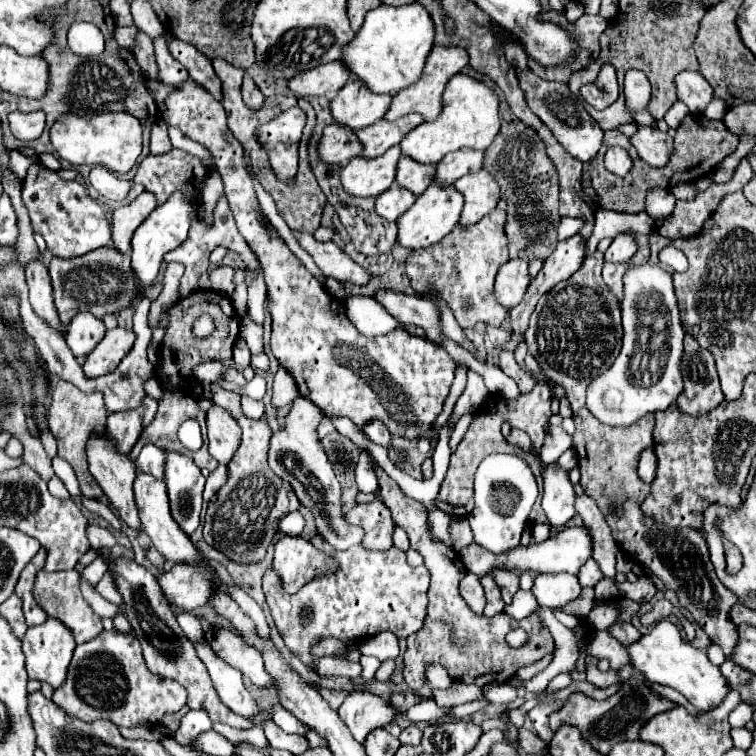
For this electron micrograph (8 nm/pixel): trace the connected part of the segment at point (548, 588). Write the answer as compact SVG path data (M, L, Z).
M560 572L560 574L542 574L536 576L532 594L536 596L538 606L546 608L562 608L574 598L580 596L580 582L576 576Z

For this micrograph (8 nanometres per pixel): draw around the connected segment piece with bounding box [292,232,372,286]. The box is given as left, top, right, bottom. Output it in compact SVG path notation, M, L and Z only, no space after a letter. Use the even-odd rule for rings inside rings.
M294 234L298 244L314 258L324 276L332 276L336 280L346 280L356 286L364 286L372 280L370 270L356 264L348 254L344 254L334 242L318 242L312 234Z

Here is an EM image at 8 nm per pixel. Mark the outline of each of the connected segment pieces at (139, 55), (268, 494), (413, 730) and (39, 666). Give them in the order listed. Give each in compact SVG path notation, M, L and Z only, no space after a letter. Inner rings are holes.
M138 30L138 34L136 34L136 42L134 42L132 52L136 56L136 62L142 66L144 74L148 78L156 78L158 68L154 62L154 46L152 46L152 40L142 30Z
M220 384L210 386L212 402L226 408L242 428L242 444L228 464L228 482L218 490L216 502L208 506L204 520L204 542L226 554L234 562L258 562L264 558L276 530L278 520L292 510L300 508L300 502L290 484L278 478L268 466L270 428L266 420L246 418L240 408L240 394L224 390Z
M408 726L408 728L402 730L402 734L400 734L398 740L400 740L402 744L418 744L420 738L422 738L422 732L420 732L416 726Z
M48 616L42 624L30 626L26 630L24 638L22 638L22 652L26 656L28 678L44 680L44 682L52 684L52 688L58 688L64 682L64 678L66 678L66 670L68 670L68 664L70 664L70 658L72 658L74 648L76 648L74 636L56 618L50 618Z

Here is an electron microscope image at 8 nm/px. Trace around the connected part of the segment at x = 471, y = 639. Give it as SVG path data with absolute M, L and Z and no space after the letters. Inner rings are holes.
M380 466L376 468L376 474L380 484L380 498L392 512L394 524L406 530L410 538L410 548L418 550L424 556L424 564L432 576L428 588L426 622L422 630L418 630L418 634L408 636L408 650L404 654L406 684L412 690L420 690L426 684L426 666L430 666L430 662L446 668L446 672L460 684L474 684L482 676L496 676L504 670L508 680L510 676L516 676L518 668L530 666L550 654L554 640L536 614L530 614L524 620L514 620L506 614L496 614L488 618L478 616L468 606L464 606L464 598L460 596L459 590L460 578L464 576L464 566L462 562L458 564L460 556L448 546L442 546L442 542L434 542L434 538L430 538L426 526L426 506L422 506L422 502L406 496ZM516 628L524 628L530 634L530 642L526 642L526 646L506 646L506 634Z

